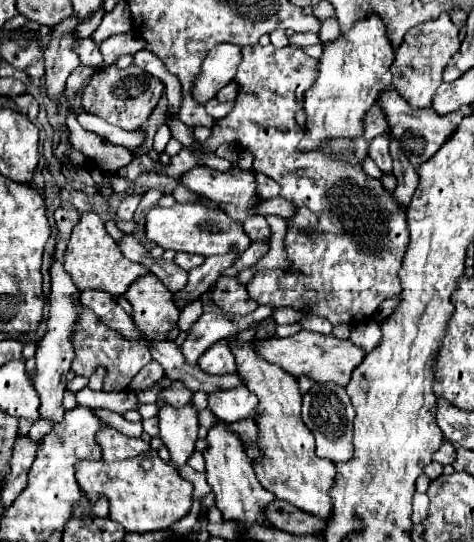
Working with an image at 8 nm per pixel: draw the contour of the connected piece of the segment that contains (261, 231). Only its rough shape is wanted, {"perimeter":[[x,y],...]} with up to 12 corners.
{"perimeter":[[263,216],[247,218],[243,224],[251,242],[269,240],[271,228]]}

